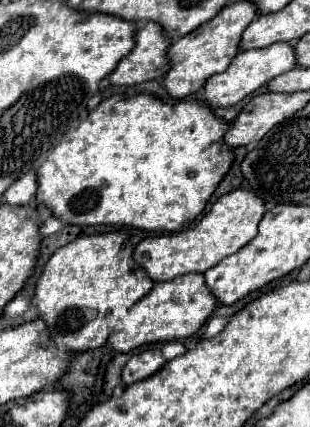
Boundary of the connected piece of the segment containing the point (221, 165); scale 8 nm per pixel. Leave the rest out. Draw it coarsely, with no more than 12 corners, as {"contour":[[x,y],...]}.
{"contour":[[111,95],[37,169],[69,225],[189,229],[233,163],[197,101]]}

